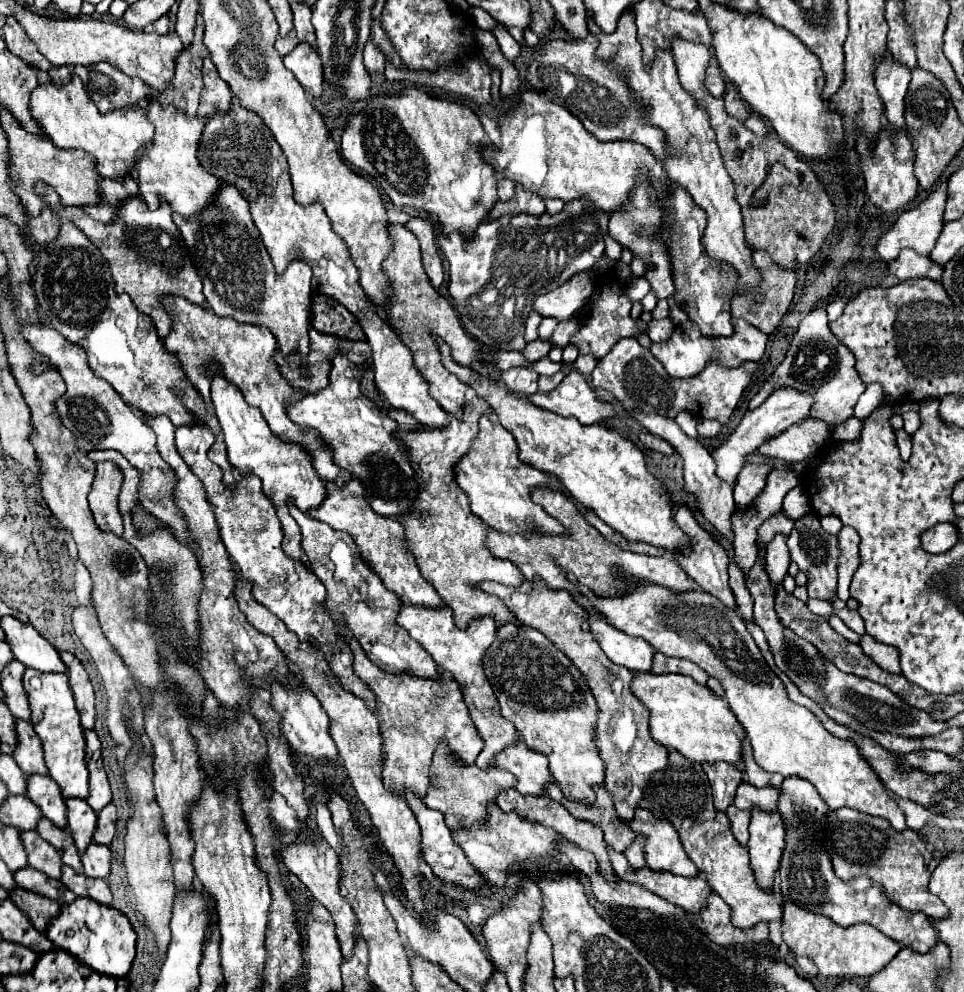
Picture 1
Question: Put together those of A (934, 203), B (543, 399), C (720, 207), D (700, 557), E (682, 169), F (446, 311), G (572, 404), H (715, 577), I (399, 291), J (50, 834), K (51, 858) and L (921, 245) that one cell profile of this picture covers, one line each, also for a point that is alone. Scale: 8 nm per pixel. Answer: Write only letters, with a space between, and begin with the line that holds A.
A L
B G
C E
D H
F I
J
K

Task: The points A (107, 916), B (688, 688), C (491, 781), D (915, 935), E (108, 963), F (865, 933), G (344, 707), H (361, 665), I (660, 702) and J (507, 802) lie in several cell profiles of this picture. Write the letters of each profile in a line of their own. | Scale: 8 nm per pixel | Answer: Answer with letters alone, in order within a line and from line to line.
A E
B I
C
D
F
G
H
J

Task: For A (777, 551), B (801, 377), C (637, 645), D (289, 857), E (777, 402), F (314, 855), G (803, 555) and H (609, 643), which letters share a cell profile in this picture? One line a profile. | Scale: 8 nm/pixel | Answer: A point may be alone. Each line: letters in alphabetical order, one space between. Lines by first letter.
A
B
C H
D F
E
G

